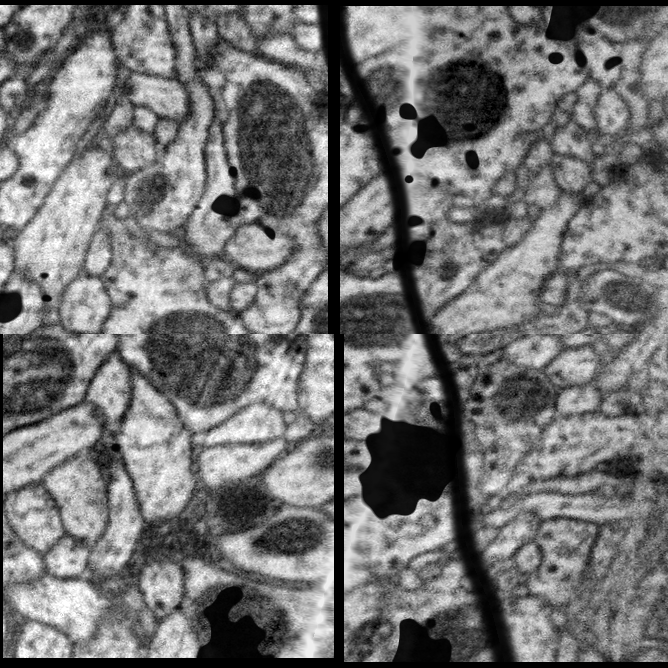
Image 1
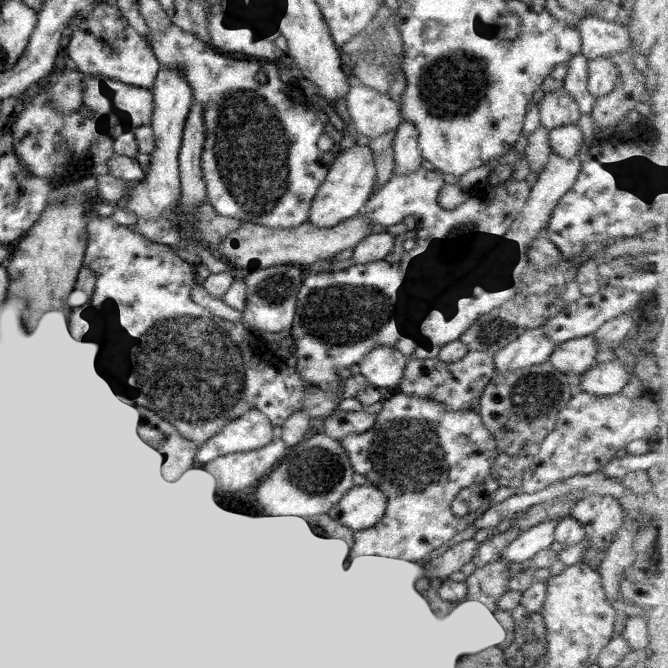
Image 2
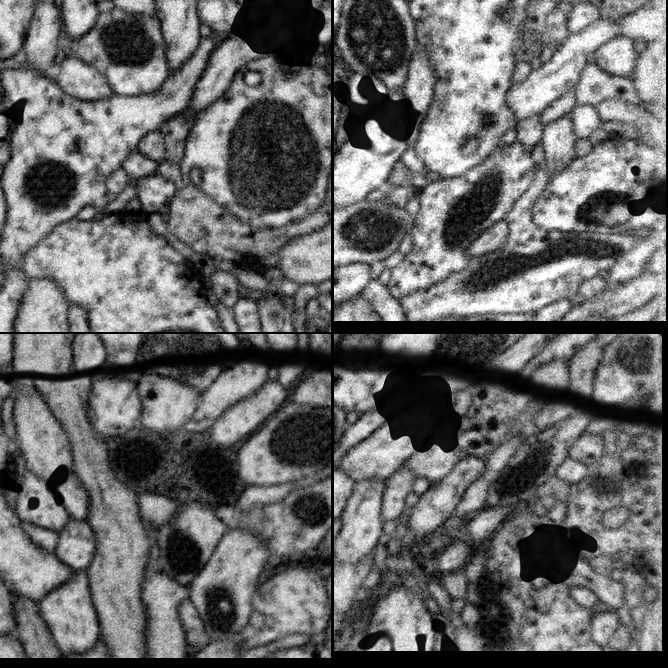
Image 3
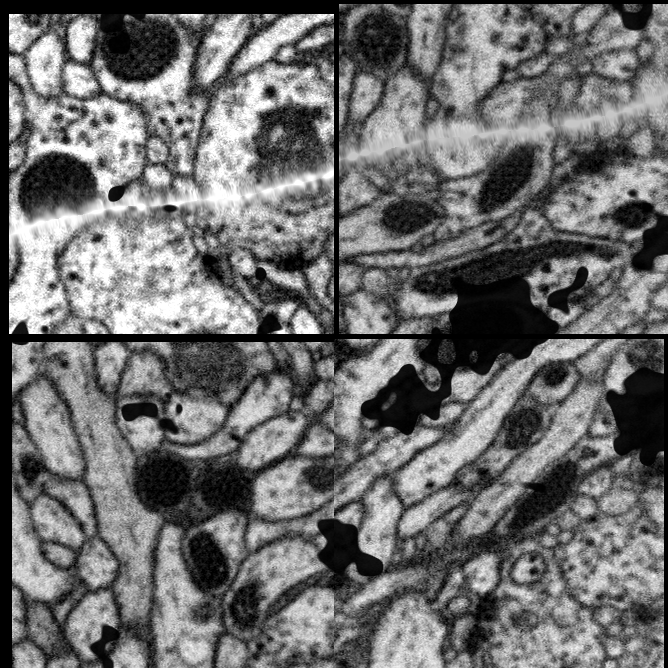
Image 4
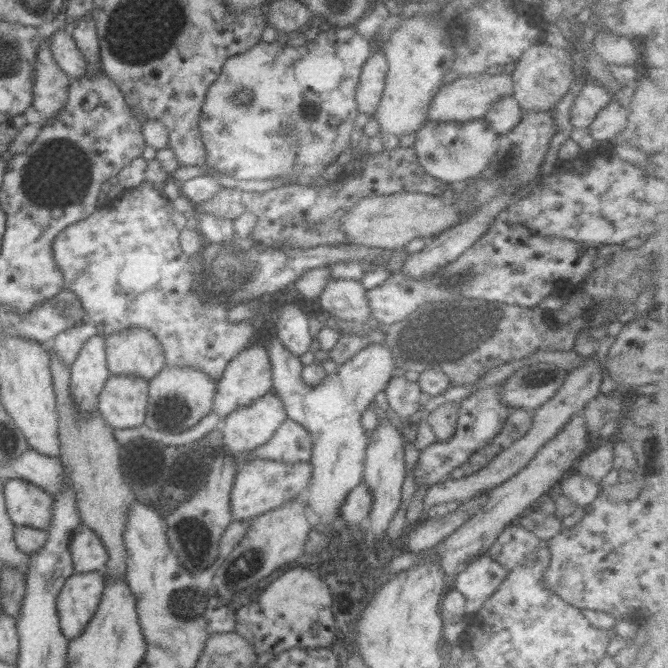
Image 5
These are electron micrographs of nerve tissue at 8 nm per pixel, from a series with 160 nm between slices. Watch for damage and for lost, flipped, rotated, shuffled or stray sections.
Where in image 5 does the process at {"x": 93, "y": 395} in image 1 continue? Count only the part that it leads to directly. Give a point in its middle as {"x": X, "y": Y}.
{"x": 133, "y": 351}

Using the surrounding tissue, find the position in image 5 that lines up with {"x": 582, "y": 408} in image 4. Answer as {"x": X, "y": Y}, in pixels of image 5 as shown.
{"x": 579, "y": 405}

